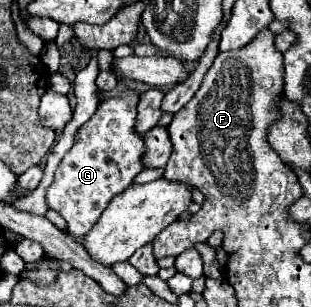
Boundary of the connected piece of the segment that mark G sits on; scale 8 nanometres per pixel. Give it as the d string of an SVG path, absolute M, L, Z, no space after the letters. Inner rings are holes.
M125 91L119 97L103 101L97 113L77 131L77 143L69 149L55 171L55 179L47 189L47 205L67 221L67 231L73 237L87 235L109 201L123 193L133 183L135 175L143 171L143 137L133 129L137 101L139 97L135 91Z

